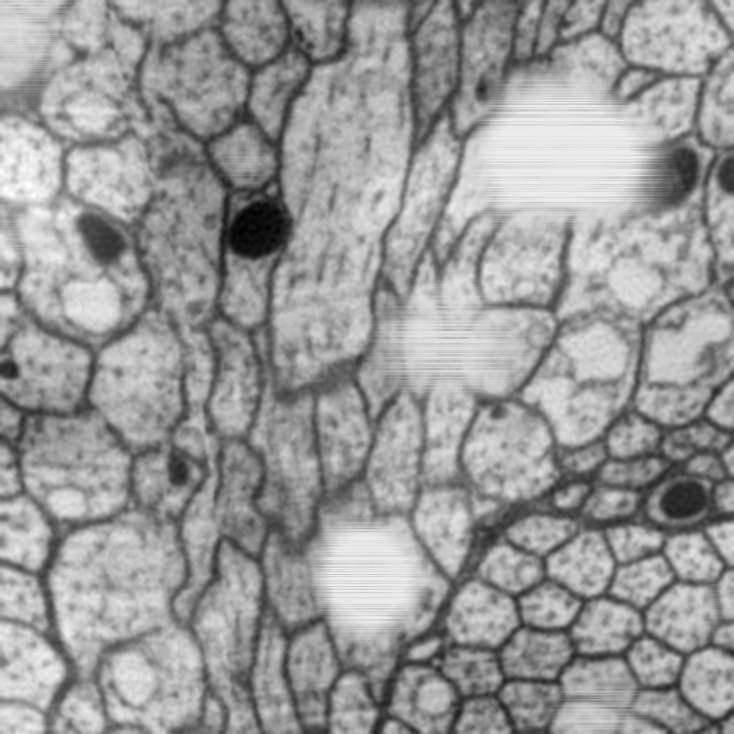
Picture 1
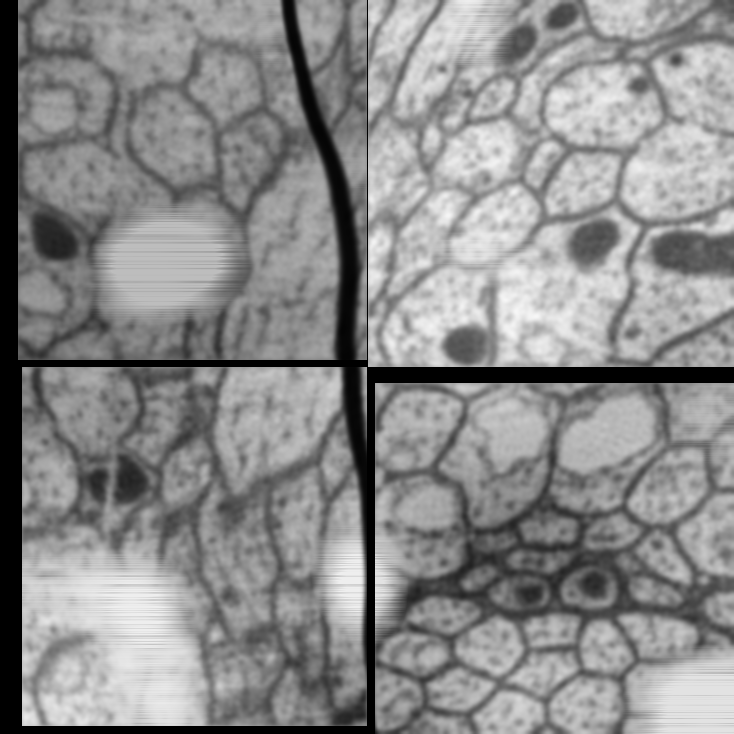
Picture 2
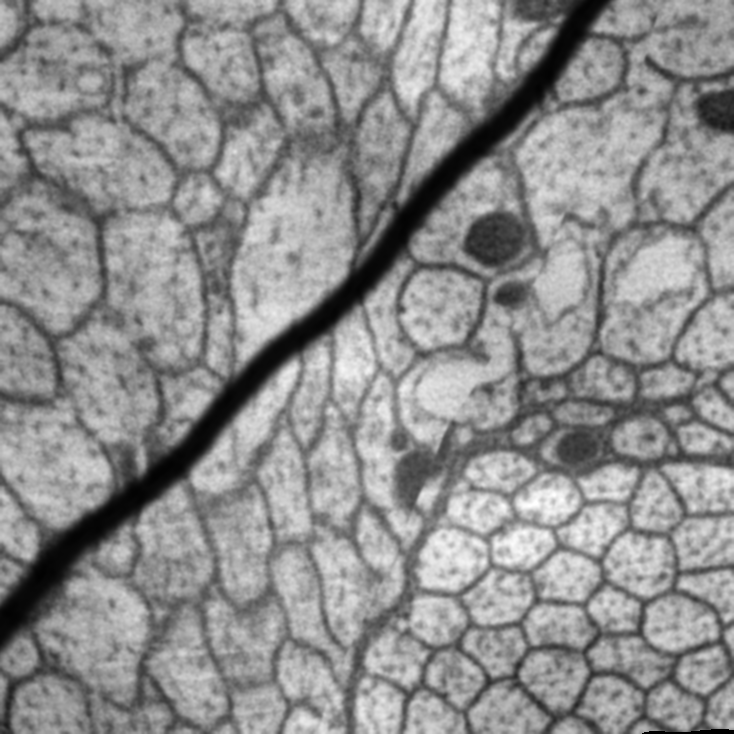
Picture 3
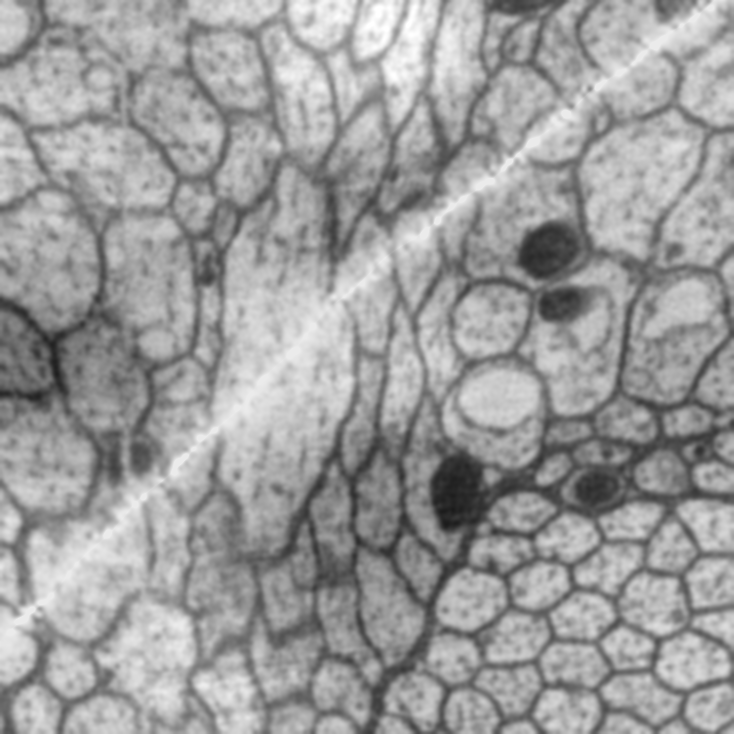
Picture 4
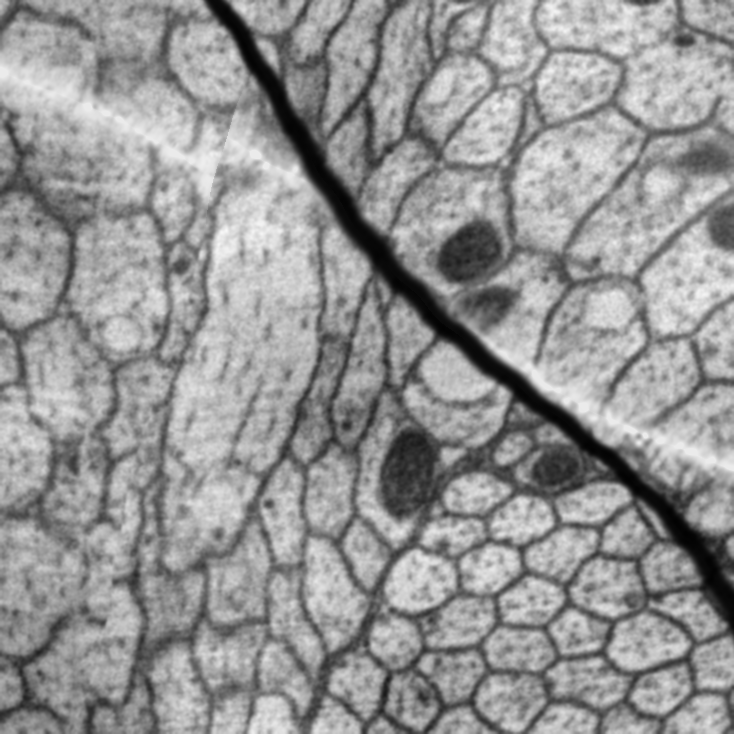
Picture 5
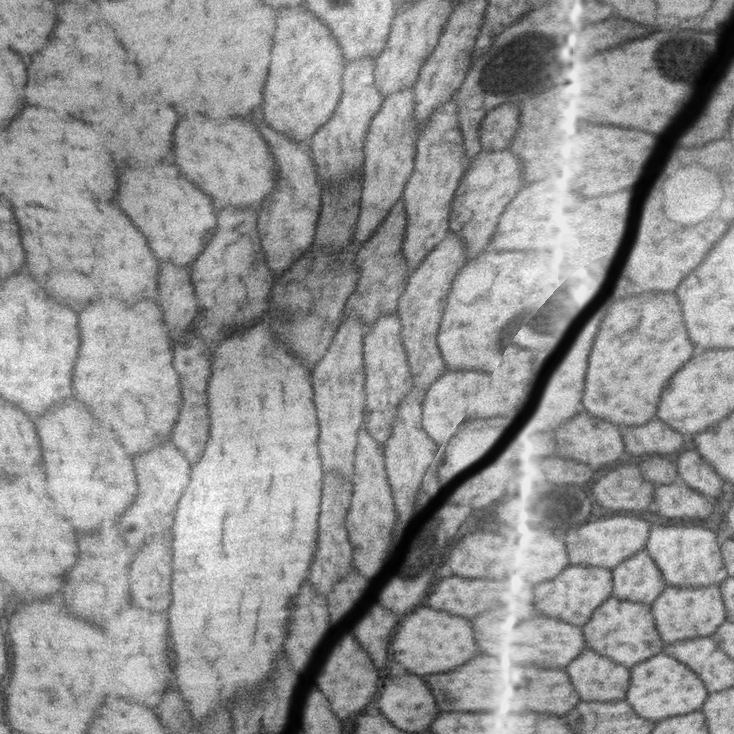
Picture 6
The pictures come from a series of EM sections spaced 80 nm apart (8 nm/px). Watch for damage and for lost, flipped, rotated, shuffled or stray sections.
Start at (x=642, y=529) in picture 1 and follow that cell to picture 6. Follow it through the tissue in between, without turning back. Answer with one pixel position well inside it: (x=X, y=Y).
(x=604, y=545)

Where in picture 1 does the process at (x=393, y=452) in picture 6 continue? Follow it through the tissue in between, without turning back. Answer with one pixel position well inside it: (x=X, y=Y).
(x=462, y=300)

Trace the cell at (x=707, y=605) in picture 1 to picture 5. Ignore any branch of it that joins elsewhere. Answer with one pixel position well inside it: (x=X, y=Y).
(x=609, y=586)

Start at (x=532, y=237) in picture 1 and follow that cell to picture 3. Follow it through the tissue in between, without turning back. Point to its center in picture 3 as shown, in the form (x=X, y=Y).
(x=474, y=219)

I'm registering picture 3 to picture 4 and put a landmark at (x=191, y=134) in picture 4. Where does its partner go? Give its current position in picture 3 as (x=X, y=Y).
(x=188, y=138)

